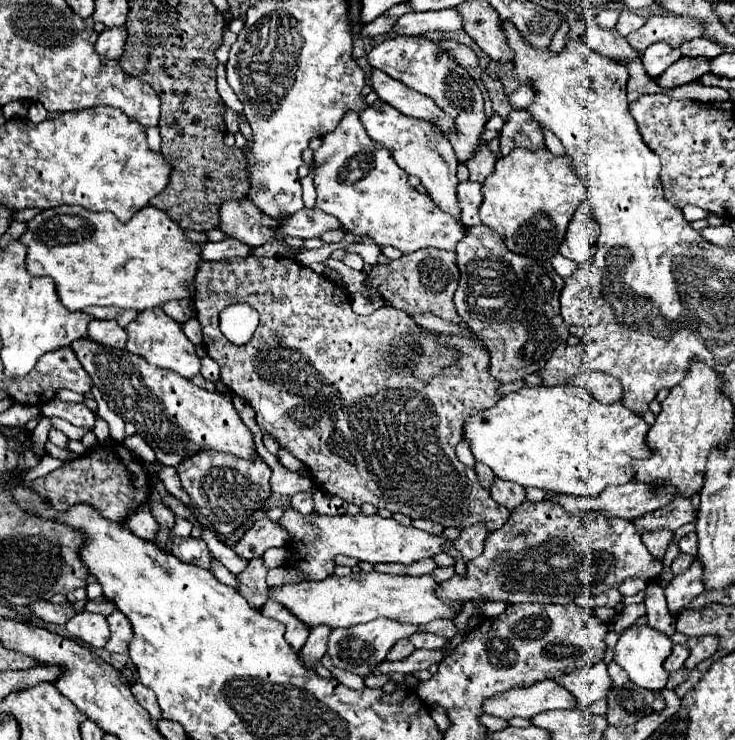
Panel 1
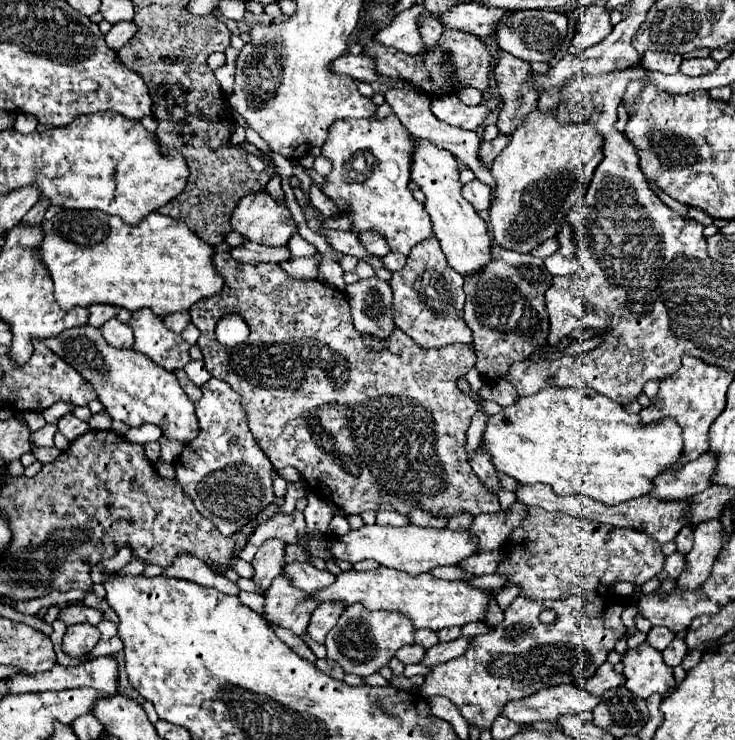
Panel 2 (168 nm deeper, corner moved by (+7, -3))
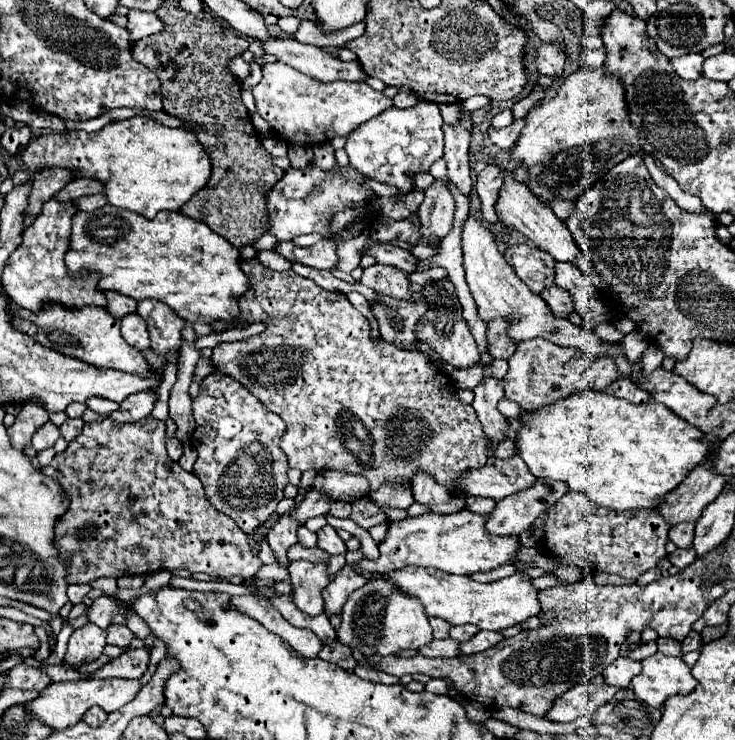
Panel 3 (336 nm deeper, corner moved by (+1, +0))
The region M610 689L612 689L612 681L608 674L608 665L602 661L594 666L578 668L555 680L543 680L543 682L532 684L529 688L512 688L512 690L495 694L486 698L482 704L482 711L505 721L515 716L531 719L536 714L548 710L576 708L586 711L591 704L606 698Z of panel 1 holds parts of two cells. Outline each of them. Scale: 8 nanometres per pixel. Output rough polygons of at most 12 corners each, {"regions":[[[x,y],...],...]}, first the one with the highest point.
{"regions":[[[608,665],[578,668],[553,681],[584,711],[612,689]],[[553,680],[495,694],[482,711],[508,721],[576,708]]]}

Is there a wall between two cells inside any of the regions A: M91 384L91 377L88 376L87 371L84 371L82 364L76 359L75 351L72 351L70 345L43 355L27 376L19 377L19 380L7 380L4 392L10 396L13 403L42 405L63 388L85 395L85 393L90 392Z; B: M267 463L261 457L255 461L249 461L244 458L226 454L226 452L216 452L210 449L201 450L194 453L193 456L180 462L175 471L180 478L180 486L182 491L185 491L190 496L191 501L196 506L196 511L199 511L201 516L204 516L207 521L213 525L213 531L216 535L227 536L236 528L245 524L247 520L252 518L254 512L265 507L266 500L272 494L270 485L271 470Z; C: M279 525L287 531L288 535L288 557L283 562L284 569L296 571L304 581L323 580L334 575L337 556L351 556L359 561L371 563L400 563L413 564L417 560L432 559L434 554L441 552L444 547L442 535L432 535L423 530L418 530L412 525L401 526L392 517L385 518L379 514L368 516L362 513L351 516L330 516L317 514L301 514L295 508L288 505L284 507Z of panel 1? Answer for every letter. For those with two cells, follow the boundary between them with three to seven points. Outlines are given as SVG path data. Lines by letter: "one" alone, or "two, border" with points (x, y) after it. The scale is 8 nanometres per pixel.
A: one
B: one
C: one

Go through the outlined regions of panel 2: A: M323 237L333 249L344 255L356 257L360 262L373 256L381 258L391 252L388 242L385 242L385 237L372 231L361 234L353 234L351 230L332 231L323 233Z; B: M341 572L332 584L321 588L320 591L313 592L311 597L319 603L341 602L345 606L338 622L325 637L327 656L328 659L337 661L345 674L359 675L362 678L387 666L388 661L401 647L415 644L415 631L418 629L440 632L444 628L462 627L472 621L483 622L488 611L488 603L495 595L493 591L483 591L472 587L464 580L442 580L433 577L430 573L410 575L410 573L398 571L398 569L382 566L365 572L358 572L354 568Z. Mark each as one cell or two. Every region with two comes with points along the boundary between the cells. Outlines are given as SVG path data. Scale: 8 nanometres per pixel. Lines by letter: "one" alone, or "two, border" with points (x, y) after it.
A: two, border (358, 234), (357, 237), (360, 243), (373, 255)
B: two, border (345, 606), (360, 603), (369, 610), (397, 610), (405, 614), (416, 629)

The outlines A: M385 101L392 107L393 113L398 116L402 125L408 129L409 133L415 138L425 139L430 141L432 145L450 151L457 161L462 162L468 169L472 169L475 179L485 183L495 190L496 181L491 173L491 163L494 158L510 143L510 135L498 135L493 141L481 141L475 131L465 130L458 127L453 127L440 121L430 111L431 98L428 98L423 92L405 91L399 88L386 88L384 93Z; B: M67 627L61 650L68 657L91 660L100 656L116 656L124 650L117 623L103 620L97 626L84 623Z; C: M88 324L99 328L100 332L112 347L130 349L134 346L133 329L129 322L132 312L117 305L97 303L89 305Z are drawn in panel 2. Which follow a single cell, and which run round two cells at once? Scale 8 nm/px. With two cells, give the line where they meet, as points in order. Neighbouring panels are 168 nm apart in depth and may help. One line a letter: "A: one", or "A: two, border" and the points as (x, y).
A: two, border (481, 141), (478, 156), (486, 165), (490, 166)
B: two, border (97, 626), (100, 636), (91, 651), (83, 657)
C: two, border (128, 323), (112, 317), (99, 328)

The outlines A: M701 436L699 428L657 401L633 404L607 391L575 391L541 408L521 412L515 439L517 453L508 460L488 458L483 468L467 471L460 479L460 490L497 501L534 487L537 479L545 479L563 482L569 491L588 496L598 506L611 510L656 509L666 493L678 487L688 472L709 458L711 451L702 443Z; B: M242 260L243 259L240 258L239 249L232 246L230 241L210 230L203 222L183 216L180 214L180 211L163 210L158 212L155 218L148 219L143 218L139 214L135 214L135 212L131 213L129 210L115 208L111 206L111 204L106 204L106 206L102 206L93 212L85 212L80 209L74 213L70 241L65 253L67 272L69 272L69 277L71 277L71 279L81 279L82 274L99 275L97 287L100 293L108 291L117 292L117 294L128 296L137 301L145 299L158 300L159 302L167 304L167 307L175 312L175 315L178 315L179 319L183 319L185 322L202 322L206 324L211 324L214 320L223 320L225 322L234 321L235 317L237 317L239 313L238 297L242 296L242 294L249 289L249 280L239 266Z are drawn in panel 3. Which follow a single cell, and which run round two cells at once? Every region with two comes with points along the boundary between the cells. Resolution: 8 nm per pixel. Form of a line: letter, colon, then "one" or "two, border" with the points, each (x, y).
A: two, border (517, 453), (525, 466), (536, 479)
B: one

